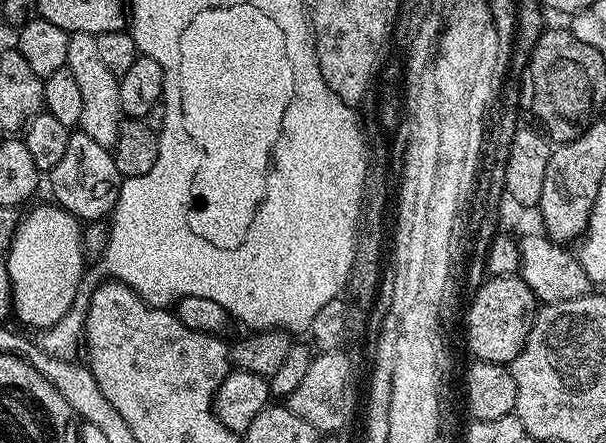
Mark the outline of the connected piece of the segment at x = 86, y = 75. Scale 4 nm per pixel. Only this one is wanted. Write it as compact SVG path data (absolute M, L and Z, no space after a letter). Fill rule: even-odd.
M70 35L66 67L72 72L72 76L76 76L76 84L80 84L80 96L84 99L84 108L80 112L81 133L92 136L92 140L96 140L96 144L100 144L107 148L114 147L116 140L118 139L118 128L124 121L124 115L120 108L120 88L118 87L119 75L114 74L112 68L108 68L108 64L104 64L104 60L100 60L100 48L96 45L95 35Z

